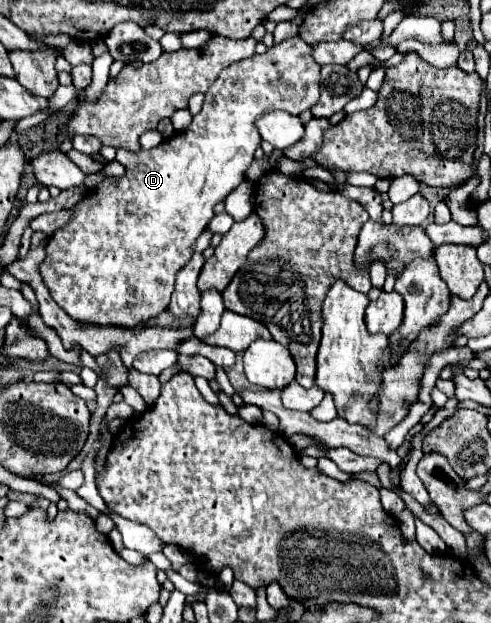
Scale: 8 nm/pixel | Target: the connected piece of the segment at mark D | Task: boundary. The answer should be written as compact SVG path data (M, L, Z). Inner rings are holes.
M299 36L291 38L291 40L283 40L281 44L269 48L265 54L255 54L253 58L245 58L241 62L235 62L231 66L227 66L219 78L213 82L213 86L207 90L205 94L205 102L203 108L197 116L193 116L193 122L189 124L189 128L181 134L173 134L173 138L161 142L159 146L151 148L151 150L139 150L137 154L129 154L127 150L117 150L117 160L127 168L127 174L123 178L117 178L117 184L111 182L99 182L97 190L91 192L89 196L85 196L77 206L75 206L75 216L73 220L63 226L61 230L57 230L55 234L49 236L47 242L47 256L39 266L39 272L43 276L45 286L51 292L51 298L59 304L59 308L63 308L73 320L77 322L93 322L93 324L101 324L101 326L133 326L133 322L141 322L141 320L149 320L153 316L157 316L161 310L165 310L169 306L171 300L171 292L173 292L173 284L175 284L175 274L181 266L185 266L185 262L189 262L191 258L191 248L193 242L203 234L205 226L209 224L209 218L213 218L213 208L215 204L223 202L227 198L229 192L233 192L245 178L245 170L251 166L253 162L253 152L257 150L257 146L261 144L261 136L257 132L257 120L273 110L285 110L289 114L301 114L303 110L309 110L317 100L319 100L319 70L321 66L313 60L313 46L303 42Z

